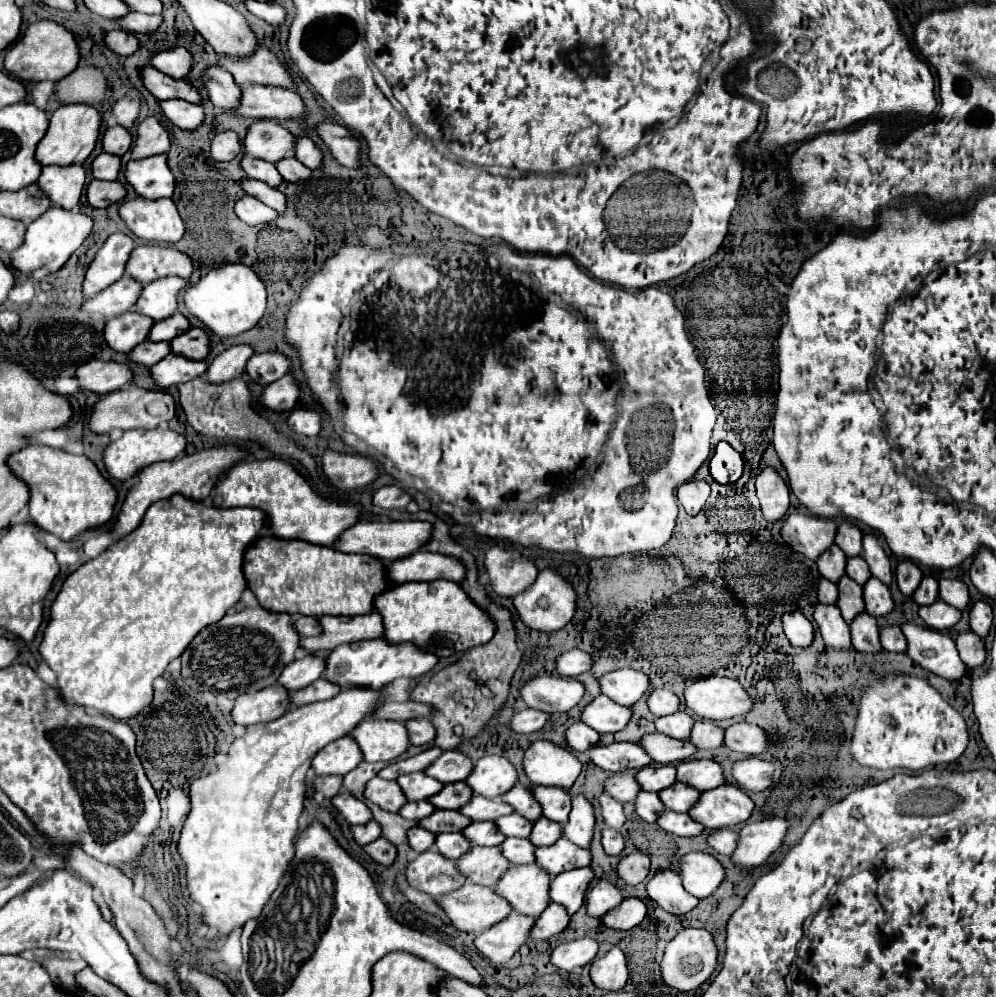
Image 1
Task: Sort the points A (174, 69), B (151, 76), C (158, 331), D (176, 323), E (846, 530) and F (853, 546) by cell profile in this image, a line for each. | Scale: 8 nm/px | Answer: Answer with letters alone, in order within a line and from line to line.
A
B
C D
E F

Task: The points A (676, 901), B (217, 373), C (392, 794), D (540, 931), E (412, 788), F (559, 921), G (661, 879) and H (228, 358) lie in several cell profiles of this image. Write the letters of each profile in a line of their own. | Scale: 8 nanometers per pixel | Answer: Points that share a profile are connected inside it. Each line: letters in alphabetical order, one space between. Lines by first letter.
A G
B H
C
D F
E

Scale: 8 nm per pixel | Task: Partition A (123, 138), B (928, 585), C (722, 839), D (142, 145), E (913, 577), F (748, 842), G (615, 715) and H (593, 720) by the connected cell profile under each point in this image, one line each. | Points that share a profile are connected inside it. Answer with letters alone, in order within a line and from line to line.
A
B
C
D
E
F
G H

